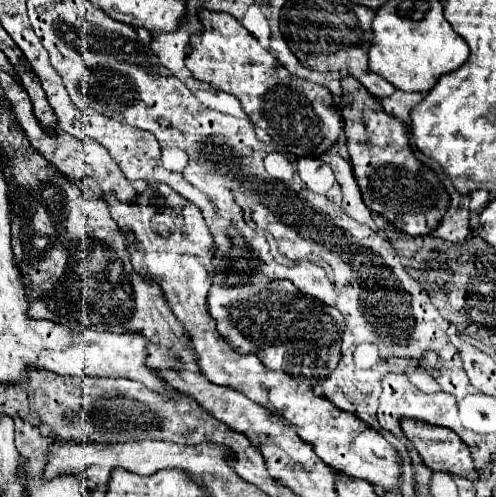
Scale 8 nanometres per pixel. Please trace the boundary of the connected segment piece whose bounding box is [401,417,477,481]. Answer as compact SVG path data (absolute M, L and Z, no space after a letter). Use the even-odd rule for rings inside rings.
M401 417L401 431L421 455L423 465L431 471L443 471L465 479L477 479L467 445L451 429L425 425L411 417Z

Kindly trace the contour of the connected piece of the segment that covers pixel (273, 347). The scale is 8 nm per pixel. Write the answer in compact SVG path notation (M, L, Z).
M271 281L267 285L219 287L211 285L207 309L217 323L221 337L241 355L257 355L269 369L283 369L293 379L319 385L341 359L341 337L345 321L337 309L303 295L291 281Z

